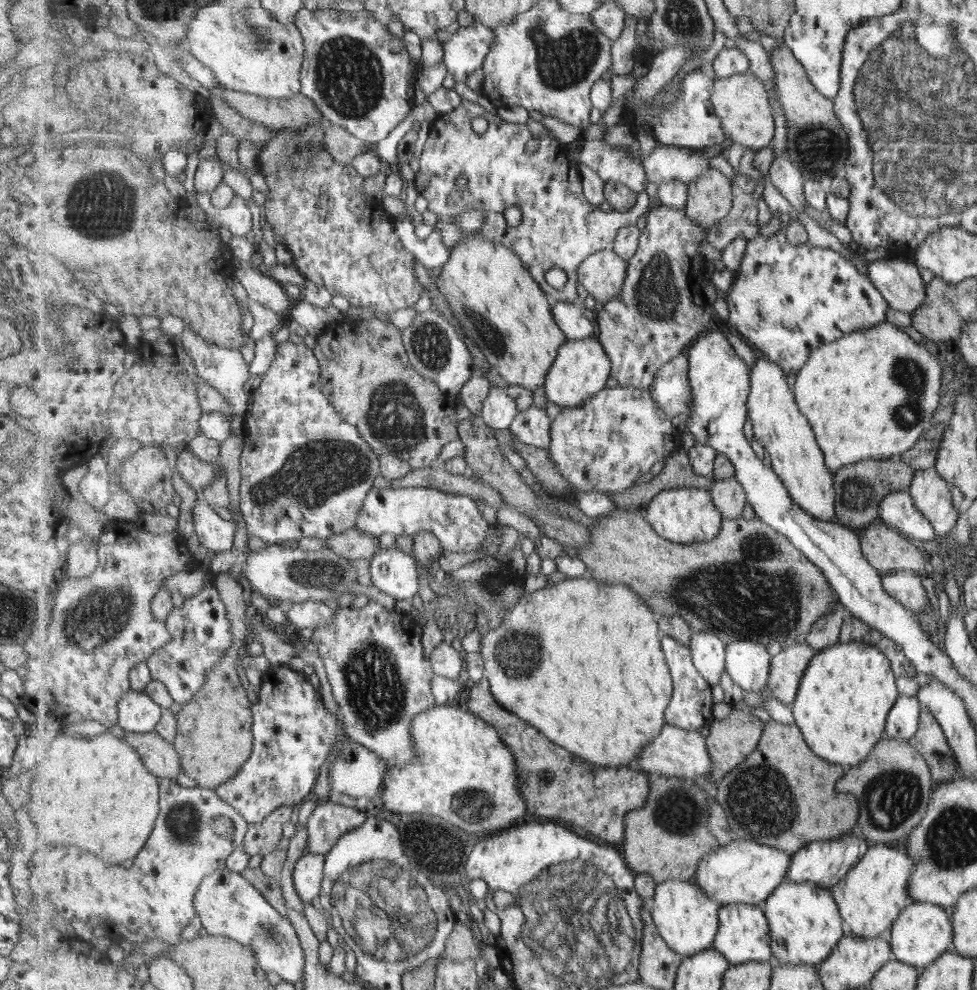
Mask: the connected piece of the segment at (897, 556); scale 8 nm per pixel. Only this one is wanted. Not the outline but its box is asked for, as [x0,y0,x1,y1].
[860,521,927,576]

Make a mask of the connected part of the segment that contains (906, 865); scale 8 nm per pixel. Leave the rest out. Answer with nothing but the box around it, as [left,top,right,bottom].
[832,842,913,940]

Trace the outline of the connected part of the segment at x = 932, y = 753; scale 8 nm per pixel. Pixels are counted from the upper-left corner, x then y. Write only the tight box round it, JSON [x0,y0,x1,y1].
[907,709,958,785]

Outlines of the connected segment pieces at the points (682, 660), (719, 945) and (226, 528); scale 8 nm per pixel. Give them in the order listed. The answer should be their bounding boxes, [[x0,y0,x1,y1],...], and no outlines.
[[662,635,714,731],[714,903,774,966],[192,493,236,554]]

